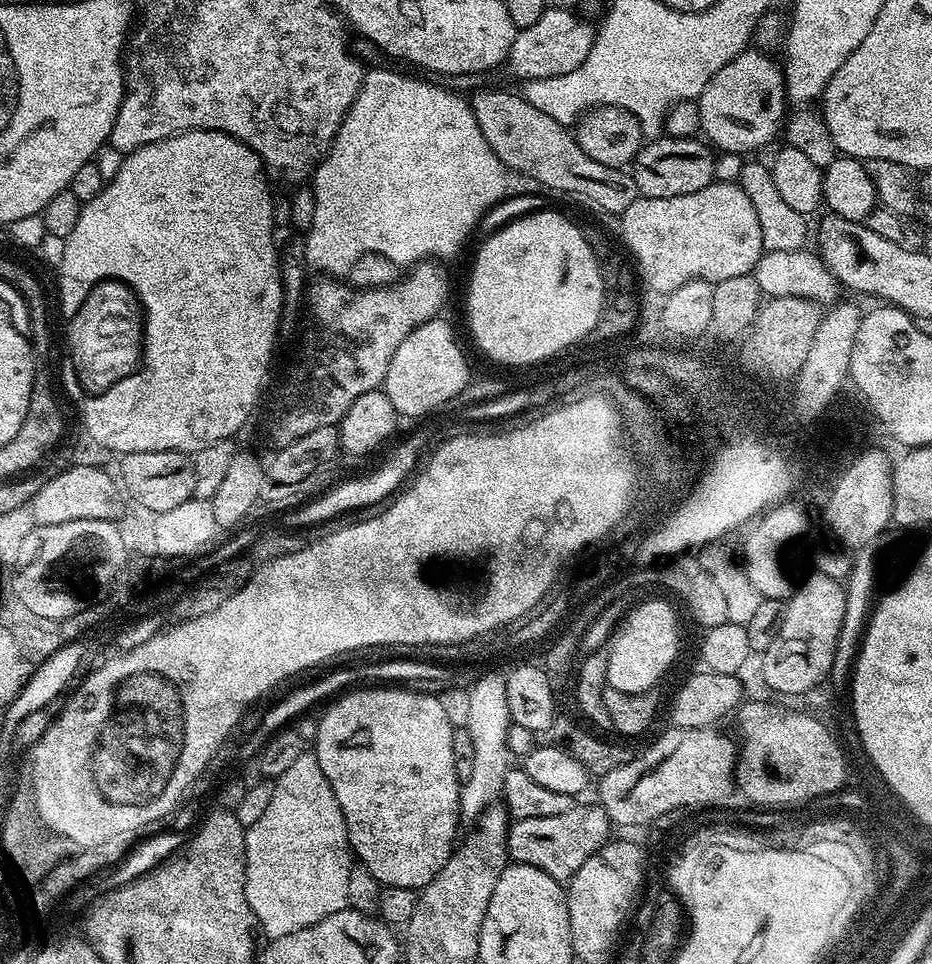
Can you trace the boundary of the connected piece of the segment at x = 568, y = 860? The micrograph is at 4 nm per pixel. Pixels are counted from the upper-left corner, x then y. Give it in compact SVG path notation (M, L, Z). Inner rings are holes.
M573 803L570 810L547 818L522 818L508 830L508 855L517 864L530 864L546 870L555 880L571 881L572 876L613 835L614 825L604 805Z

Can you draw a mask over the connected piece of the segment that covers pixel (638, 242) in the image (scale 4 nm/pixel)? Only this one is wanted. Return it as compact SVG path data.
M713 182L702 190L694 190L694 194L682 194L674 198L640 196L622 213L622 220L625 244L623 247L638 261L639 279L643 283L645 280L645 285L649 289L665 294L678 290L680 286L694 278L717 282L755 273L756 264L765 253L762 226L758 226L758 214L754 214L750 198L746 198L746 194L736 182L732 184Z

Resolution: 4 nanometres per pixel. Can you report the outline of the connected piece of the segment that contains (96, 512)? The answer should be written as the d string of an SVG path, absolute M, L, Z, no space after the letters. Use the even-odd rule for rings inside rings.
M73 463L72 467L48 481L34 494L30 511L36 524L54 525L58 522L78 522L79 520L115 521L120 512L120 500L116 497L118 484L108 472L95 468L92 464ZM113 480L113 481L112 481Z

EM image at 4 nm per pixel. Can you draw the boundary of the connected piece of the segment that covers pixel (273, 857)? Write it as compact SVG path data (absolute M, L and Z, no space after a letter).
M309 754L298 758L298 762L294 762L294 766L290 766L290 770L286 770L280 776L275 777L274 781L276 789L274 790L274 798L270 801L270 806L267 807L262 818L258 822L254 822L244 833L244 845L246 846L244 857L248 860L246 862L246 882L244 883L246 898L250 902L254 914L260 919L260 928L263 935L265 932L265 937L268 938L275 938L282 934L294 934L294 930L302 930L306 926L317 924L322 918L349 907L350 878L354 867L354 849L352 841L348 839L348 823L344 817L342 806L336 797L336 791L332 789L332 783L328 780L328 775L319 757L316 754Z

